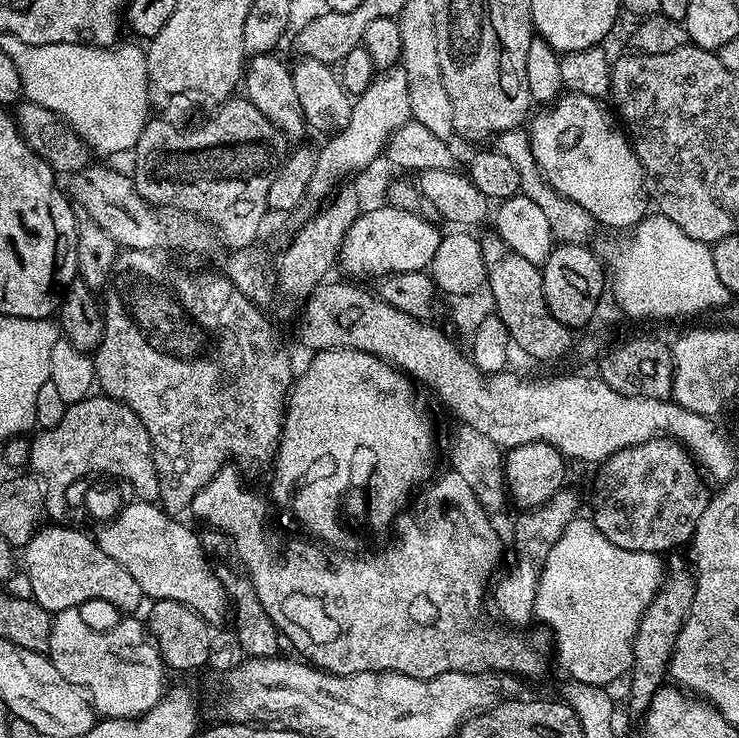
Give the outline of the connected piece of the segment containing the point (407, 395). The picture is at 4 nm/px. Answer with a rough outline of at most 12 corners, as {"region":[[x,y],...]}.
{"region":[[362,350],[295,377],[274,476],[382,456],[382,484],[423,485],[432,424],[413,381]]}

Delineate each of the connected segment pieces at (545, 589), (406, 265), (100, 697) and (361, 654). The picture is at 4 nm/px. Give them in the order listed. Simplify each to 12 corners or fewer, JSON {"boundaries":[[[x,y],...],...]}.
{"boundaries":[[[588,518],[546,554],[535,619],[569,681],[628,676],[664,583]],[[391,206],[361,211],[339,267],[349,277],[422,272],[441,229]],[[52,616],[46,655],[101,717],[145,716],[166,665],[145,621]],[[445,470],[373,556],[228,531],[285,641],[333,676],[540,676],[543,631],[476,624],[501,529]]]}

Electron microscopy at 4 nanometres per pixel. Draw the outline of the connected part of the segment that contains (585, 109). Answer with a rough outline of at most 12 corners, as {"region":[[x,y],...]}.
{"region":[[577,92],[526,128],[540,175],[597,225],[650,212],[632,141]]}

